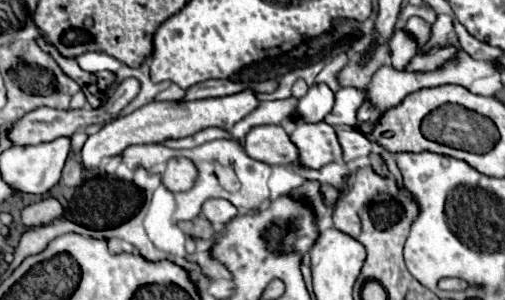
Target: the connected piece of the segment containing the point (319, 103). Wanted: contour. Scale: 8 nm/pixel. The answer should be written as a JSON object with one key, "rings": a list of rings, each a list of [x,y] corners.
{"rings":[[[315,84],[299,100],[297,110],[293,112],[295,120],[303,122],[321,122],[335,106],[335,94],[327,84]]]}

